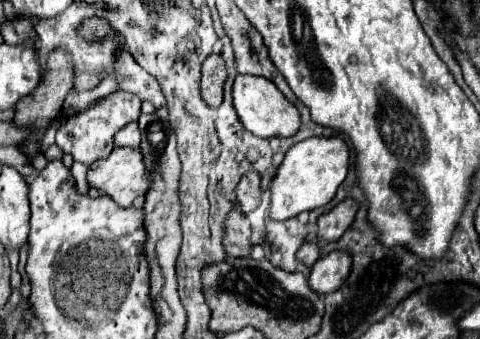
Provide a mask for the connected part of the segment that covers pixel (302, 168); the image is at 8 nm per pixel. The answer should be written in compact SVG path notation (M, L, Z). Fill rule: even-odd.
M339 136L309 138L289 148L283 164L277 168L277 176L271 188L271 218L287 220L305 210L325 206L335 196L339 184L349 172L349 146Z

